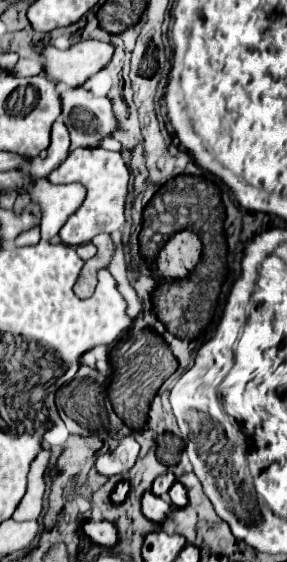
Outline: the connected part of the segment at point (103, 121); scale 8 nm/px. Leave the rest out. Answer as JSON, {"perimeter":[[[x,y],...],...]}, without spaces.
{"perimeter":[[[86,88],[62,92],[62,116],[72,140],[70,152],[76,148],[96,148],[118,130],[112,102],[94,96]]]}

